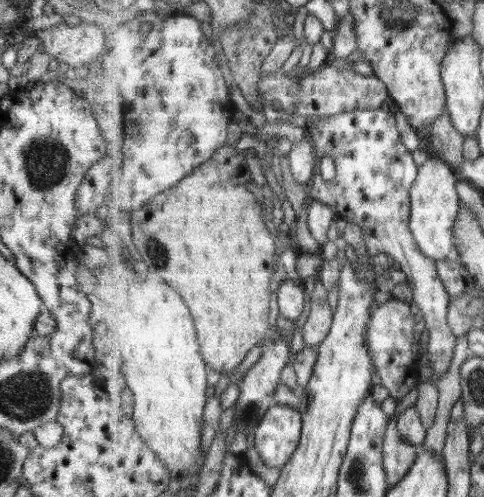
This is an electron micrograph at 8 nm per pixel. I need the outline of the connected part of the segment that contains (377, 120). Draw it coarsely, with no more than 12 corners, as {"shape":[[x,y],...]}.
{"shape":[[396,112],[310,120],[338,174],[306,185],[373,255],[402,265],[431,332],[432,379],[460,341],[437,259],[412,229],[421,166]]}

